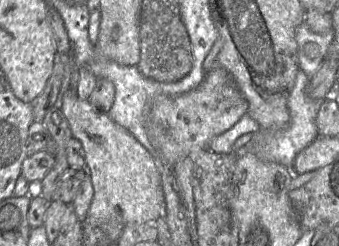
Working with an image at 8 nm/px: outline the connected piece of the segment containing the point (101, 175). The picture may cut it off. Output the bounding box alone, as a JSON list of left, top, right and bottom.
[61,90,165,224]

